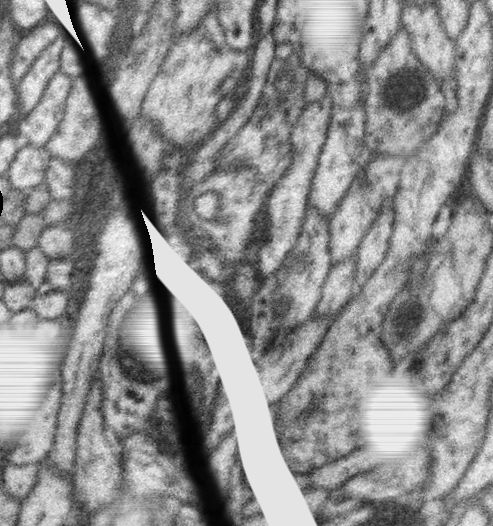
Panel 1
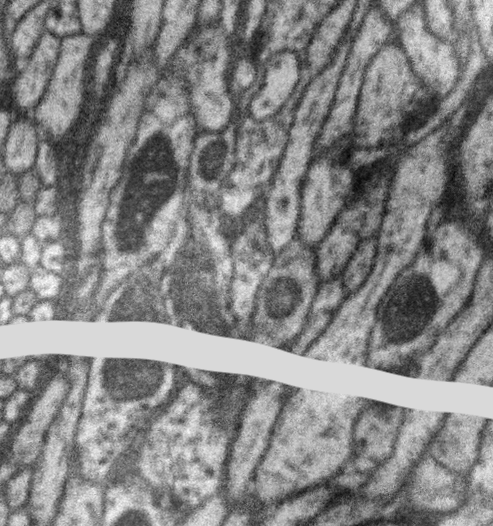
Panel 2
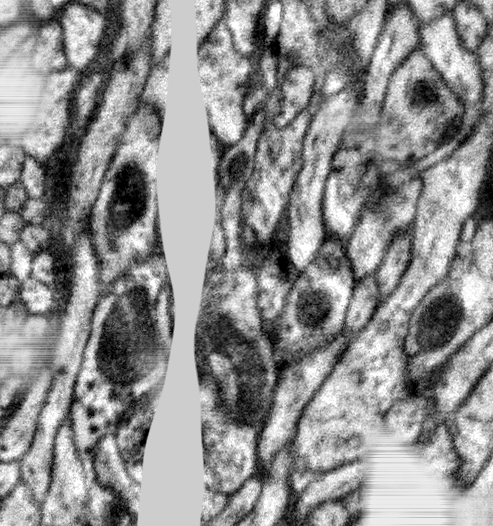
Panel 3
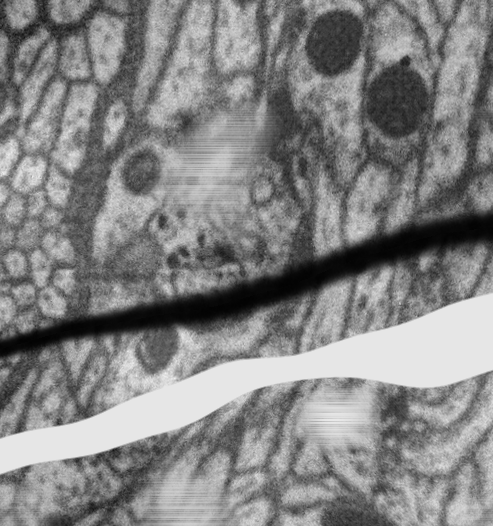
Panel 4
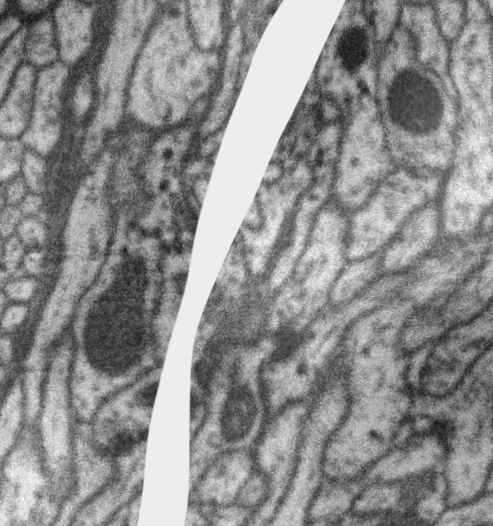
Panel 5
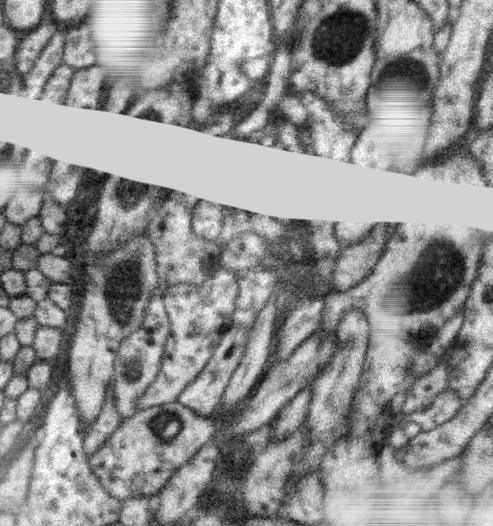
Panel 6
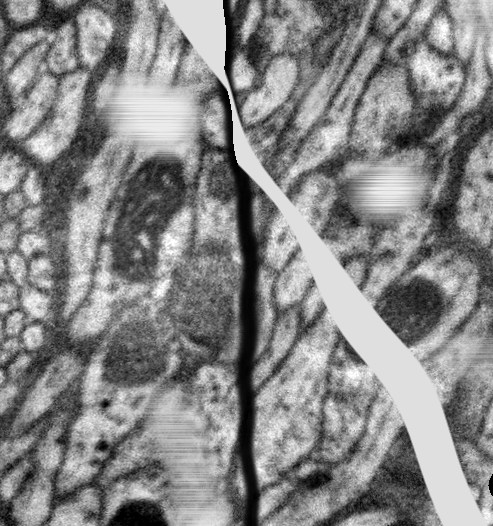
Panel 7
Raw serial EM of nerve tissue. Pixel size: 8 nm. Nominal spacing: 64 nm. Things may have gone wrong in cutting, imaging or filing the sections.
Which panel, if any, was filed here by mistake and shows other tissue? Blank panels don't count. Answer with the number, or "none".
none

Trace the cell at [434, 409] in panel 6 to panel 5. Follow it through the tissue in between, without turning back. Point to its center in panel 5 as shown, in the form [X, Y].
[467, 420]

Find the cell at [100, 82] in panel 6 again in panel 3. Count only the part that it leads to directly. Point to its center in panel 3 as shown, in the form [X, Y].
[44, 137]

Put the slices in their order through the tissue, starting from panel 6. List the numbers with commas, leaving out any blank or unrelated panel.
6, 4, 5, 1, 3, 2, 7

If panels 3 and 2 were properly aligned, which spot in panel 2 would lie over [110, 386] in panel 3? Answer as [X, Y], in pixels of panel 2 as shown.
[121, 401]

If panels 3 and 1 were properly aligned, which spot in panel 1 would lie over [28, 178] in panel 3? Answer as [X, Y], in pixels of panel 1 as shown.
[51, 180]

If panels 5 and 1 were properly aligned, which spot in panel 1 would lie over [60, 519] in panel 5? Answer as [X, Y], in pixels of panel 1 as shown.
[96, 521]

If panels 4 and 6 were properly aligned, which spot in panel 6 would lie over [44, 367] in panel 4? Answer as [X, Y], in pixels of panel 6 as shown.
[51, 423]

